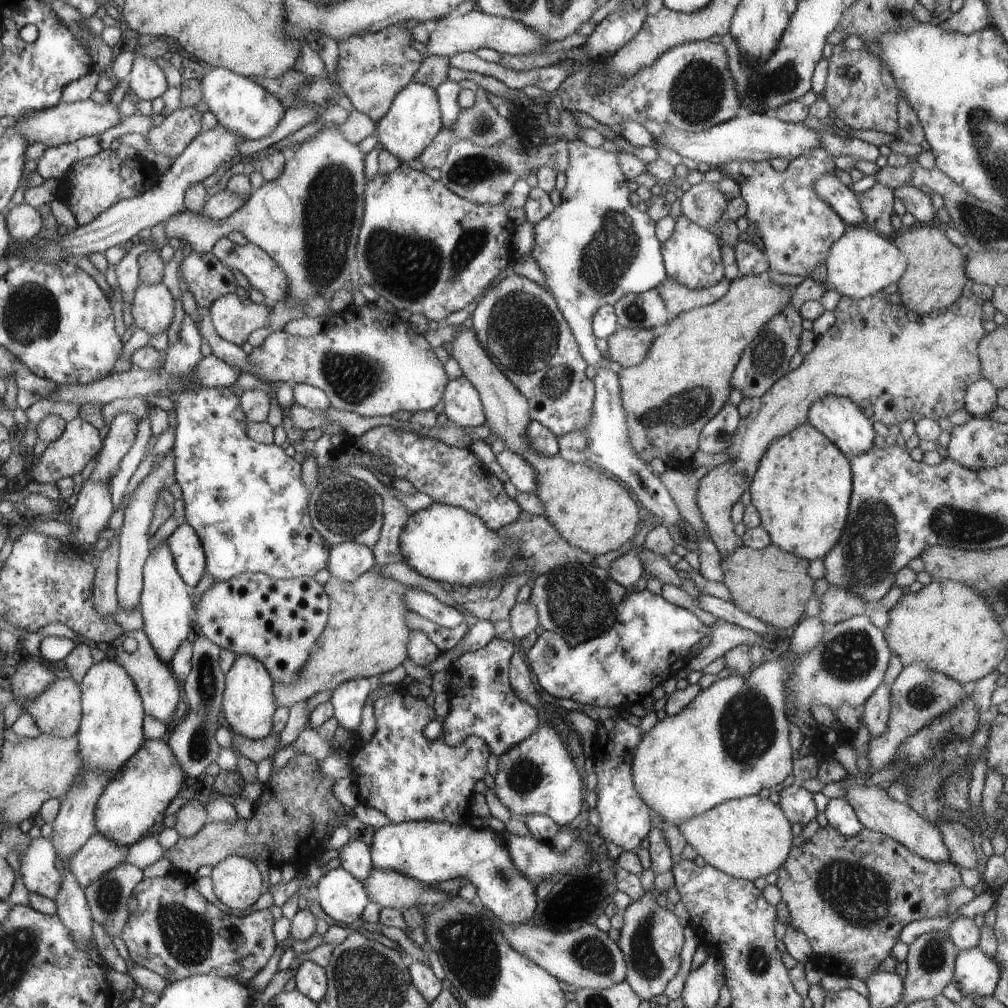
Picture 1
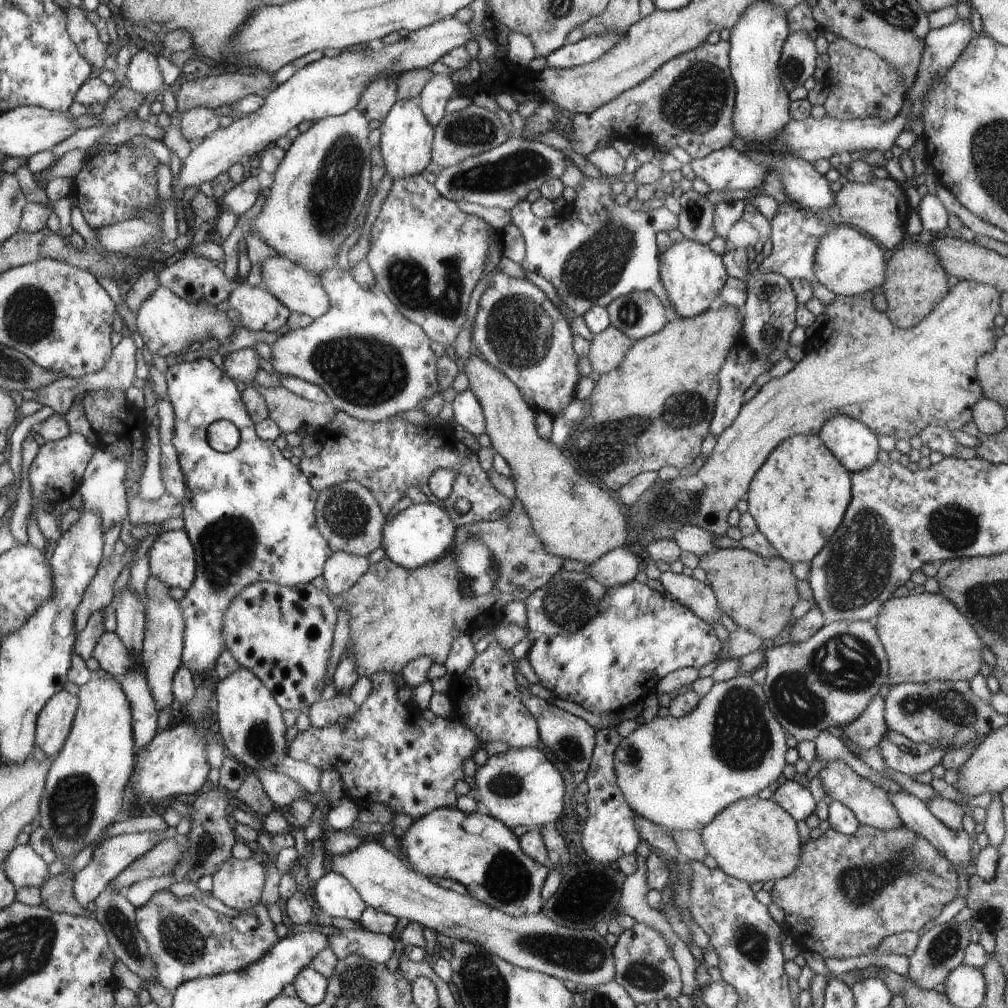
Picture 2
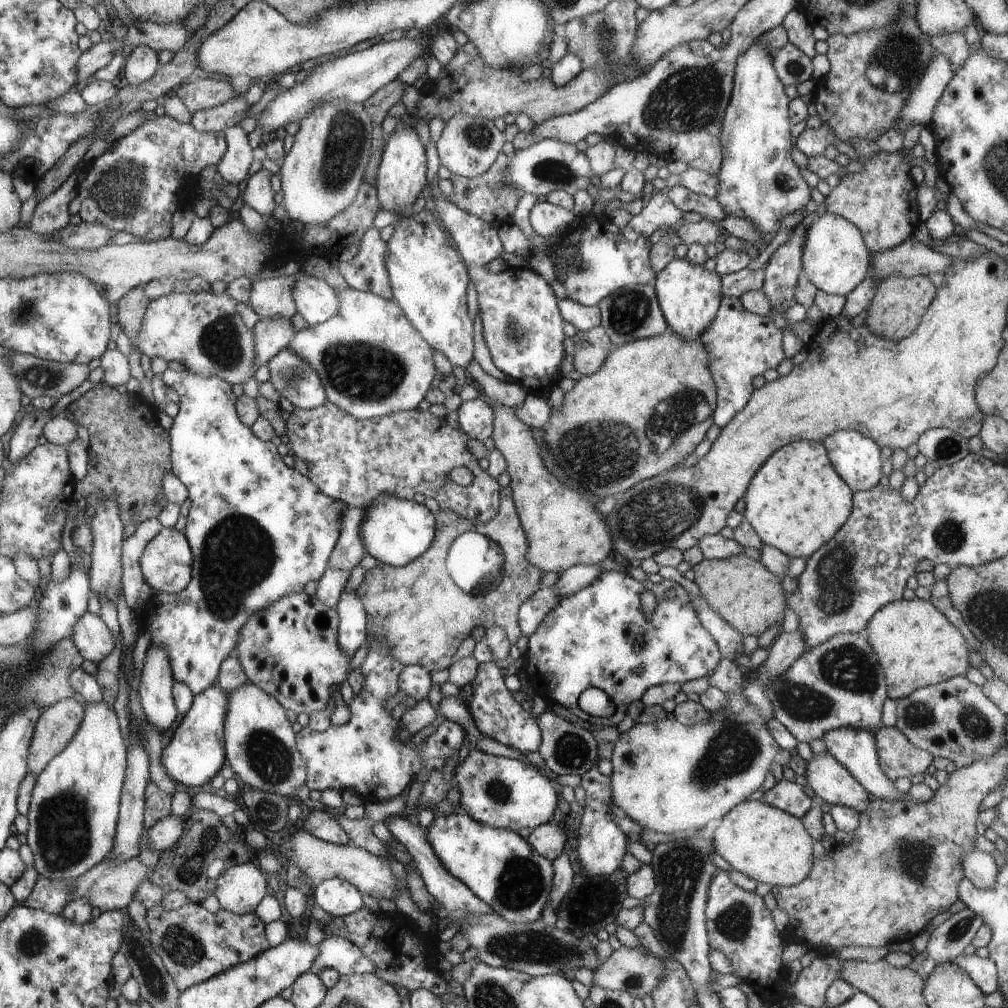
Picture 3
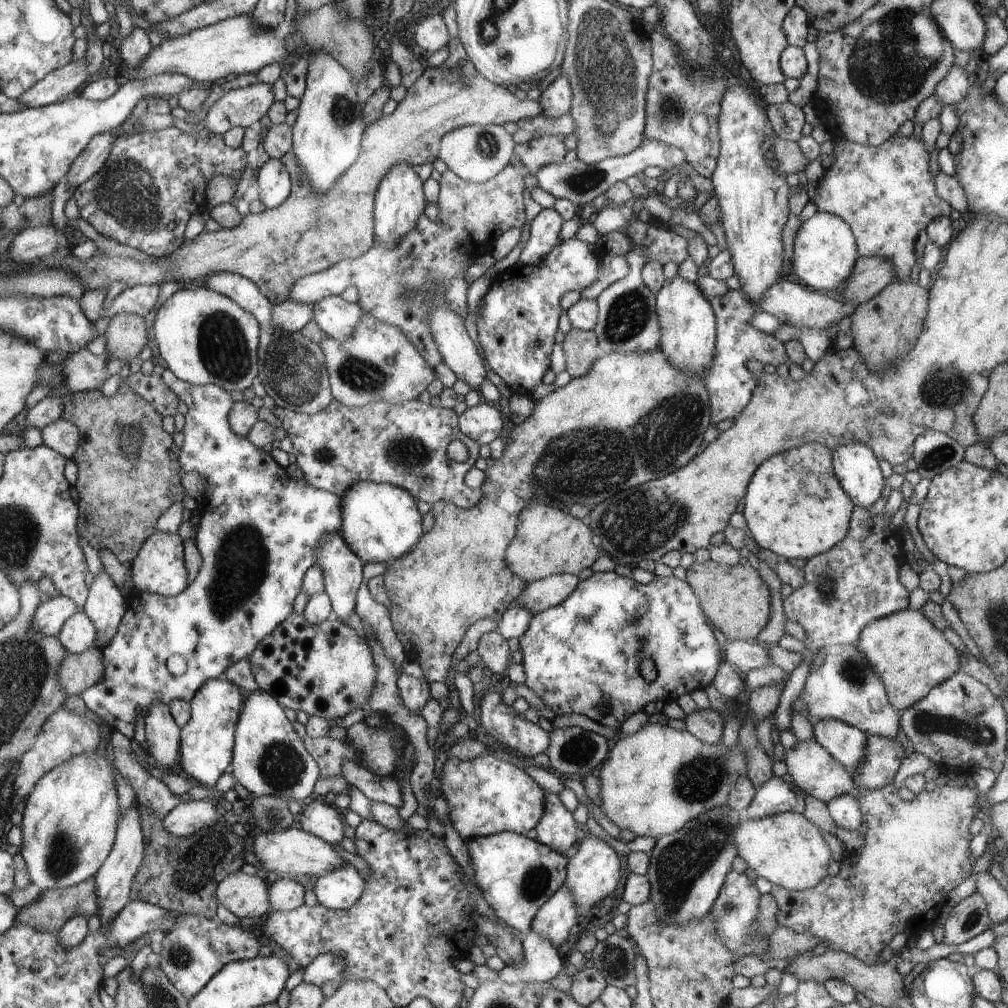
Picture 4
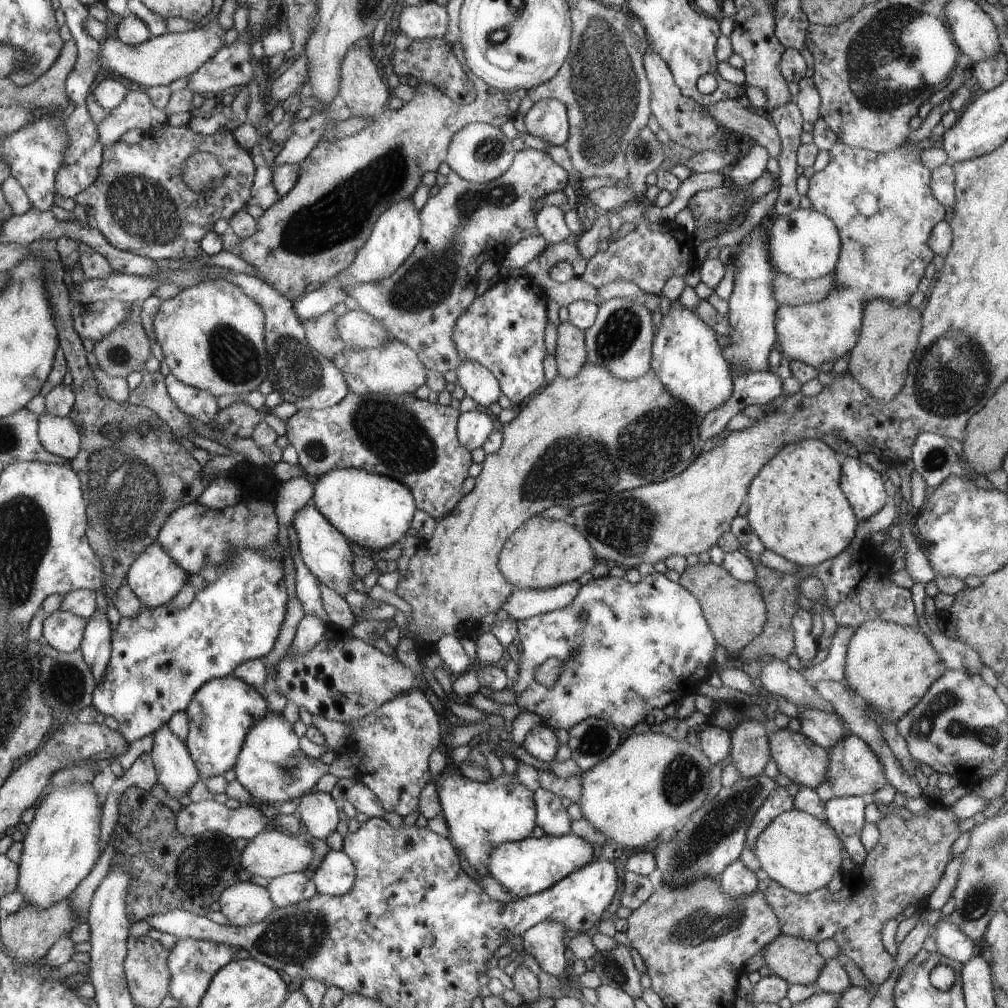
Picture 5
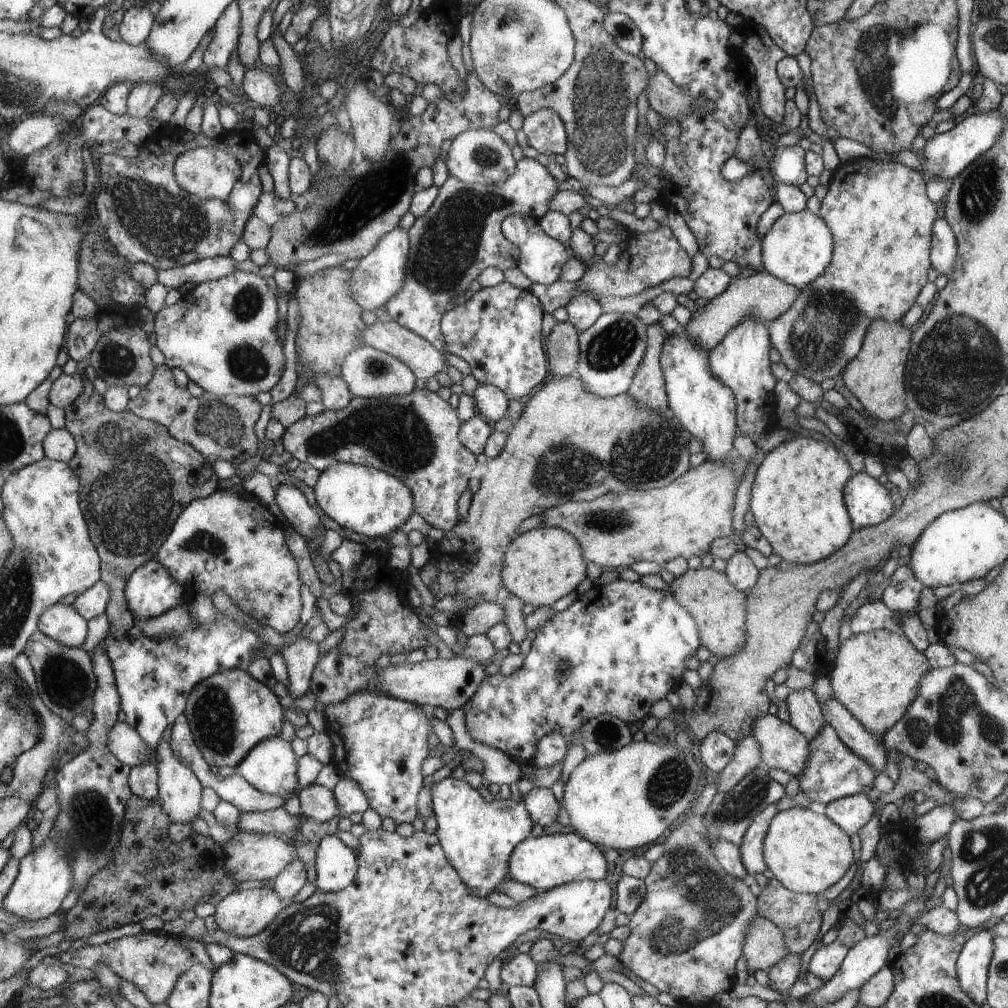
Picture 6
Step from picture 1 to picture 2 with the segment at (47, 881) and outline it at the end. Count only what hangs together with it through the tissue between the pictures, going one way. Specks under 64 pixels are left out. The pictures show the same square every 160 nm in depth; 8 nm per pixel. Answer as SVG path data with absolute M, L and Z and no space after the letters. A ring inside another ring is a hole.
M17 845L5 858L5 875L17 888L40 888L50 876L48 865L29 845Z

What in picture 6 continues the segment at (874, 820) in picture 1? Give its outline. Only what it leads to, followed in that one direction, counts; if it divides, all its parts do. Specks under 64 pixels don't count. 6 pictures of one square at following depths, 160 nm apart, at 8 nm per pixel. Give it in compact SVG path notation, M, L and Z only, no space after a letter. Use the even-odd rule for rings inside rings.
M768 714L753 722L751 735L760 745L765 768L780 768L795 777L805 769L810 756L809 741L794 725Z

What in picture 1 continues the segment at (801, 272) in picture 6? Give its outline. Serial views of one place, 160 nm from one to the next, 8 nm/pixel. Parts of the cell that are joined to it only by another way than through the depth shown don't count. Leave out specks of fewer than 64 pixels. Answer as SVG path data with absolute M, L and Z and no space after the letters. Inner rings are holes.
M849 226L848 230L836 243L825 260L827 284L841 295L863 299L881 292L892 282L898 282L906 270L908 258L891 240L886 240L880 233L868 226Z

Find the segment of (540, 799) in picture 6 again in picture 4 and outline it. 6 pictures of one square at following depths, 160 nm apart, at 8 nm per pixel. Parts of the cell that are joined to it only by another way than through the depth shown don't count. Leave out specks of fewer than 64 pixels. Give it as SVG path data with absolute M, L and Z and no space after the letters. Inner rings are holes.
M545 794L545 810L536 826L536 841L555 851L566 851L576 842L578 828L573 812L560 801L559 794Z

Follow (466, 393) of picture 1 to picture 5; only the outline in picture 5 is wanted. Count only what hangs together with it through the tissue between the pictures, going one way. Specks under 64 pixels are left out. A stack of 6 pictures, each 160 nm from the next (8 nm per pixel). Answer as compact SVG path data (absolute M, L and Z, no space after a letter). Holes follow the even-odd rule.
M478 409L465 412L458 423L458 440L472 451L484 446L494 429L494 418L486 412Z

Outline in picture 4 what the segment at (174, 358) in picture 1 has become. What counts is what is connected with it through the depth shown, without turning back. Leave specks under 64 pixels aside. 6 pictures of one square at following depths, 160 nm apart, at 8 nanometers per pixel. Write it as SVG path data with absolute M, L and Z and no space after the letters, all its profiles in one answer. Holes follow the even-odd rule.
M166 368L161 375L164 381L188 406L188 413L185 416L185 426L183 429L184 443L182 452L179 455L182 468L188 472L195 470L199 472L208 482L208 490L204 496L204 505L199 516L195 518L198 523L198 532L195 536L195 543L201 554L201 567L199 568L196 578L189 582L189 586L175 597L165 597L156 593L136 593L126 599L127 609L117 628L112 642L103 650L103 677L100 682L93 684L90 688L84 690L81 694L88 709L97 714L103 721L107 722L114 730L122 733L126 738L132 740L134 736L134 728L136 726L136 718L144 716L151 710L153 703L170 704L173 700L184 701L189 703L193 696L197 694L202 686L210 679L220 679L234 663L239 660L248 659L260 644L270 634L277 630L293 612L293 602L302 590L301 584L305 577L306 571L315 564L315 550L319 547L320 541L328 535L338 533L341 535L341 498L334 493L323 491L309 485L304 478L300 482L292 480L286 476L286 472L274 462L274 458L269 452L259 449L257 445L253 445L246 437L238 436L237 433L230 428L229 412L233 408L235 402L232 401L230 392L216 385L193 385L186 381L178 380L173 372ZM172 654L179 654L186 659L187 670L182 676L175 676L168 671L166 662Z

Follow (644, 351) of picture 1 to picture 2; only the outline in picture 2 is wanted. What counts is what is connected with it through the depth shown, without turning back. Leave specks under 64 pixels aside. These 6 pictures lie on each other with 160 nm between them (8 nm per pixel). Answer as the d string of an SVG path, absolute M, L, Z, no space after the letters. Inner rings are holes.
M610 326L605 331L595 334L590 343L588 360L594 371L604 374L622 364L634 341L631 341L621 329Z

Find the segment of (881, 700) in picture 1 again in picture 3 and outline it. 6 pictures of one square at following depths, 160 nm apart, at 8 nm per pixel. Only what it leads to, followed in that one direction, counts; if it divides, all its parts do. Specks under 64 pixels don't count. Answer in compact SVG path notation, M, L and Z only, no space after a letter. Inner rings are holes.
M840 727L826 731L821 739L827 746L827 752L835 756L853 775L860 781L869 794L883 798L884 800L902 800L908 796L896 789L895 781L891 781L882 770L877 757L874 732L864 729ZM974 850L963 859L964 876L979 889L993 889L997 879L996 862L991 854Z

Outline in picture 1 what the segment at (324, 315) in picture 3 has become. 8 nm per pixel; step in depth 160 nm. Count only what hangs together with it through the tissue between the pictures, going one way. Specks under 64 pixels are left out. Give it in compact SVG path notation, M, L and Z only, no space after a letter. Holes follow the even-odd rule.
M225 237L214 244L211 253L232 272L242 273L252 288L266 297L267 302L278 303L288 296L286 273L257 245L249 243L238 246Z

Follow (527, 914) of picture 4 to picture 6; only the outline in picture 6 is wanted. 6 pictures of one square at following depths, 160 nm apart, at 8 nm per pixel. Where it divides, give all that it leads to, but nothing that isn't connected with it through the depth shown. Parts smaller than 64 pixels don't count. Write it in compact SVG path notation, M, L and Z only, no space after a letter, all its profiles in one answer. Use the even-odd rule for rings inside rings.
M576 832L544 834L524 839L513 851L509 868L512 879L533 886L538 892L549 891L574 881L604 881L606 877L603 848L587 841Z

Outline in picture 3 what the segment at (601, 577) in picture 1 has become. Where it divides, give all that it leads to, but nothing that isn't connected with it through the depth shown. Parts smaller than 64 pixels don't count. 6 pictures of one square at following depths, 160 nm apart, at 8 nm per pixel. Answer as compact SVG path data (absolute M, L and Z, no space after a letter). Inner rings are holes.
M552 588L538 589L525 603L522 603L518 611L518 624L524 636L530 636L541 626L543 618L550 610L561 601L562 596L558 595Z

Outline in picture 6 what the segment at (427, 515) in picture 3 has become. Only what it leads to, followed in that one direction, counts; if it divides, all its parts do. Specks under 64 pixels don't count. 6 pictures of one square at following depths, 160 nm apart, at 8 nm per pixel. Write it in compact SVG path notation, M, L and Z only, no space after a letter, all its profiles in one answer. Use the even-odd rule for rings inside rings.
M335 462L320 473L313 490L316 506L342 528L350 528L365 537L383 538L399 529L412 514L410 488L398 477L366 465Z

